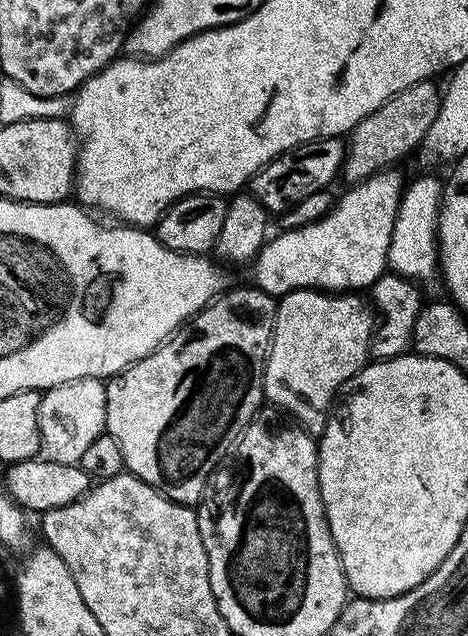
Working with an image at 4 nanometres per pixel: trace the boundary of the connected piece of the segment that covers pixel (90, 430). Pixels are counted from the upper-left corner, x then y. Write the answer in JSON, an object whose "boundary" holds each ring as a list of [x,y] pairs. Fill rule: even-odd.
{"boundary":[[[86,376],[77,378],[73,382],[59,384],[55,388],[48,388],[39,397],[39,442],[41,452],[46,459],[62,464],[78,464],[81,454],[91,443],[93,438],[104,435],[107,427],[107,386],[100,377]]]}

